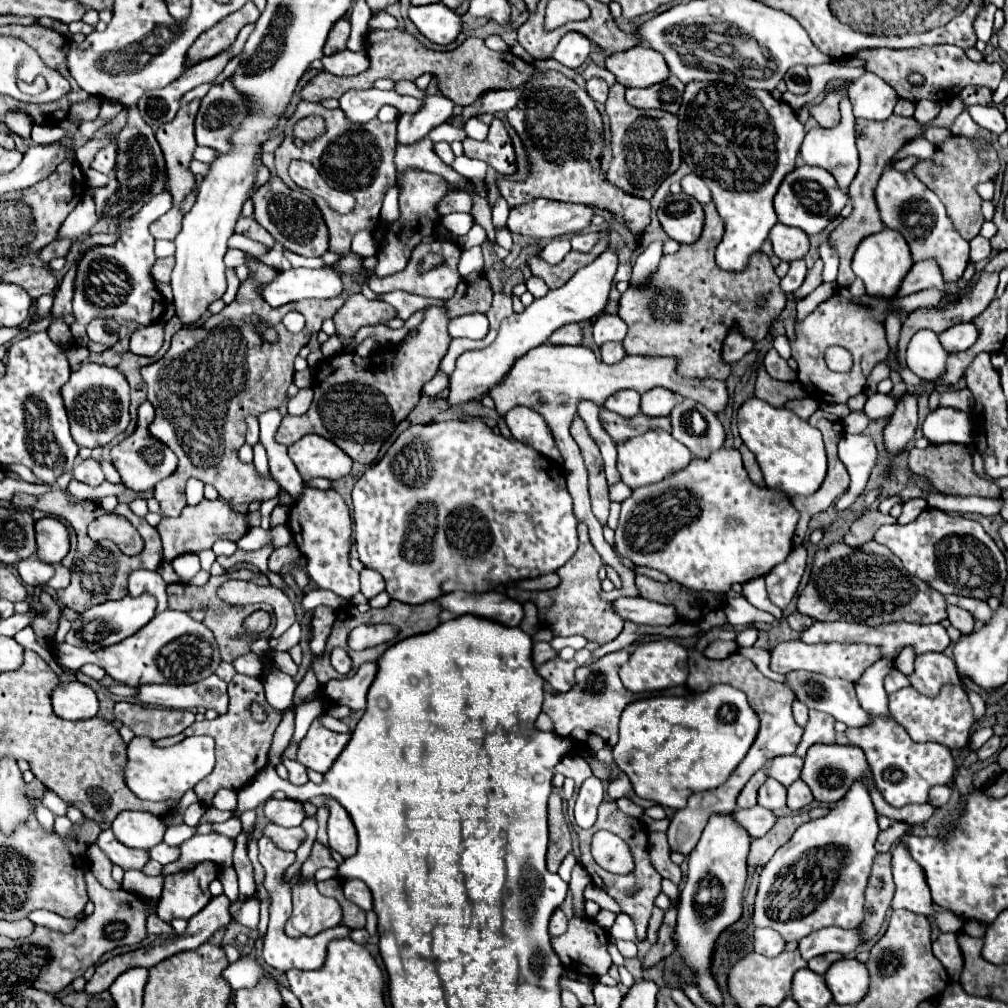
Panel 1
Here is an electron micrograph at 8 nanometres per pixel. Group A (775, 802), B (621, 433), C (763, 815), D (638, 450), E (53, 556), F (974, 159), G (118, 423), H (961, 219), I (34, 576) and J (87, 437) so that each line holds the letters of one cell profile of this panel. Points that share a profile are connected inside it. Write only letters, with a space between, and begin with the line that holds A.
A
B
C
D
E
F H
G J
I

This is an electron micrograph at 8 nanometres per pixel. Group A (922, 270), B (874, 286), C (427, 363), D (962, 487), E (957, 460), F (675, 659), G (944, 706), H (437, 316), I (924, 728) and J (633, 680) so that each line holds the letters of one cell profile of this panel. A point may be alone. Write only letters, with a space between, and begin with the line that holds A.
A
B
C H
D E
F J
G I

